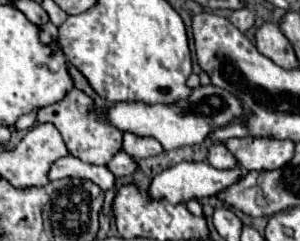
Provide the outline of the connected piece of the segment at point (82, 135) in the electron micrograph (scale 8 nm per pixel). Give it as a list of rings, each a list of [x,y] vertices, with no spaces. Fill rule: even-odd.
[[[72,89],[62,101],[50,105],[50,107],[42,107],[36,113],[36,121],[50,121],[56,125],[56,129],[62,133],[62,139],[68,147],[68,153],[72,157],[82,159],[84,163],[92,163],[92,165],[108,165],[110,159],[122,149],[122,131],[116,129],[108,117],[106,111],[98,113],[94,99],[88,97],[84,91],[80,89]]]

